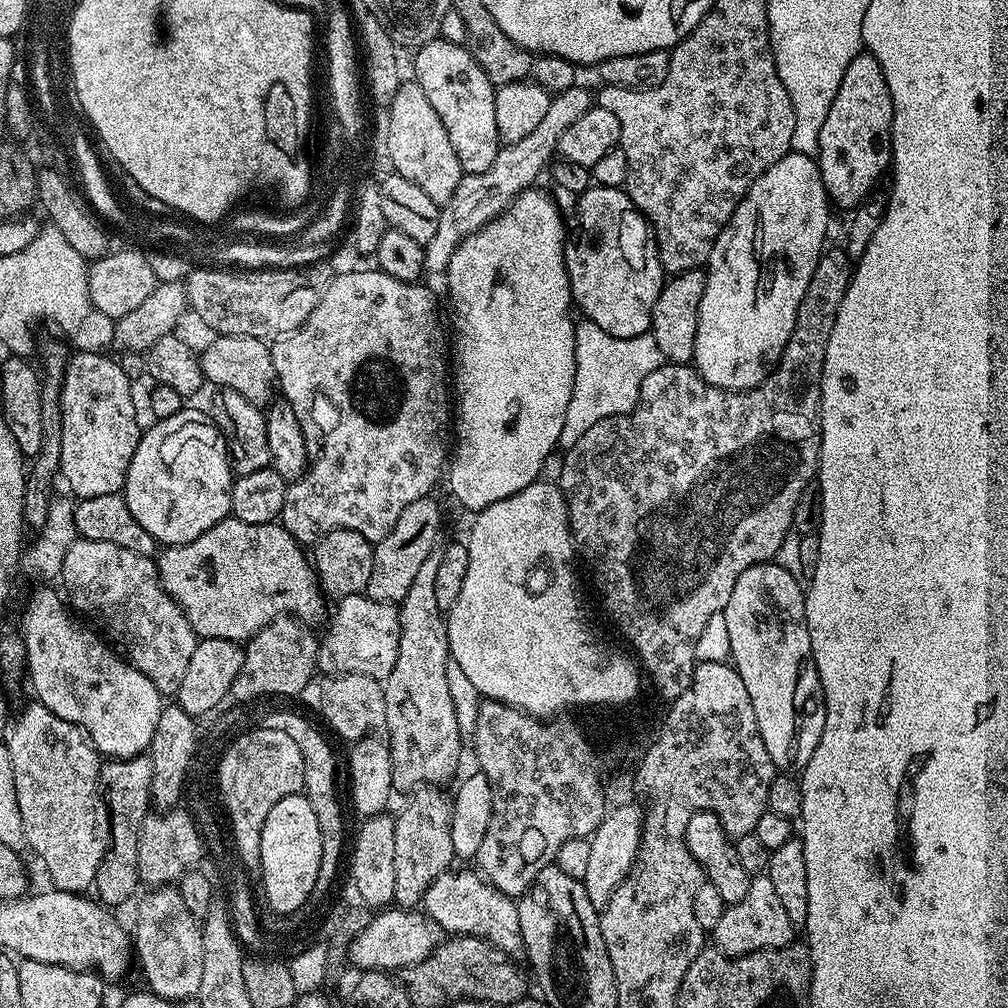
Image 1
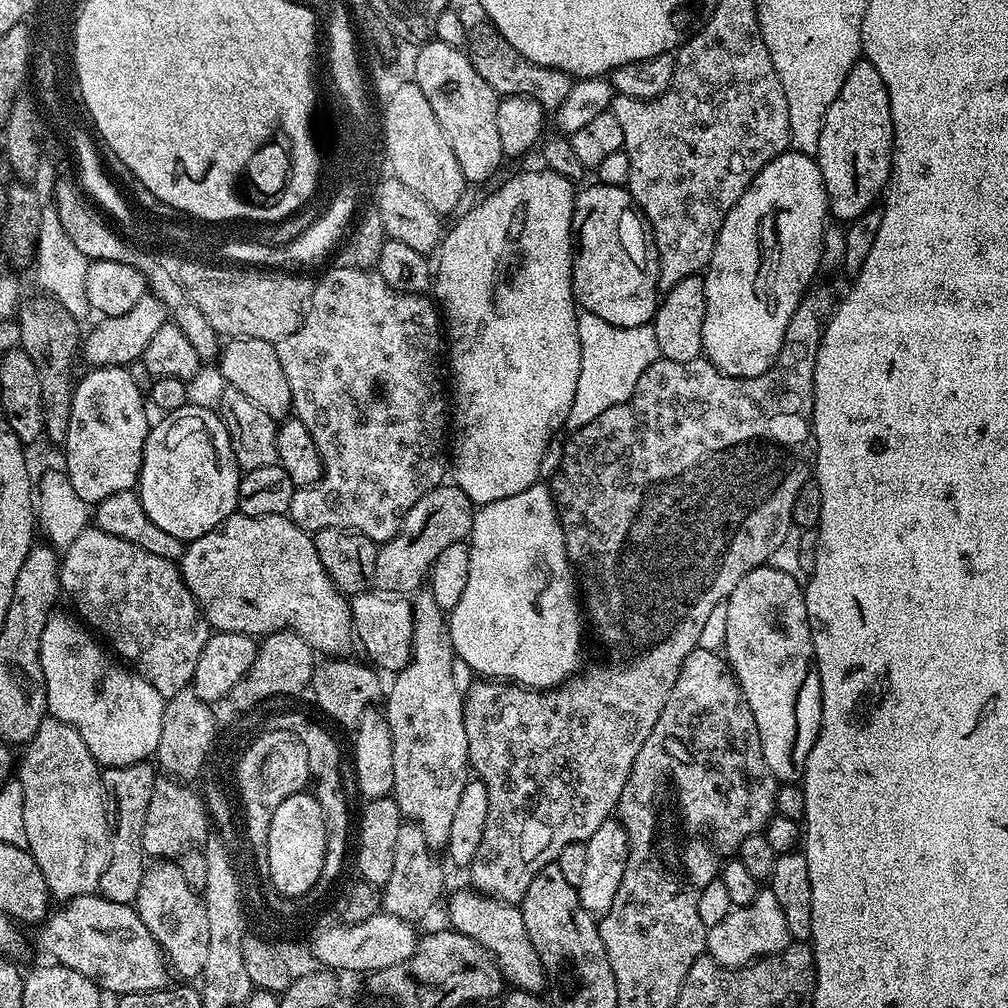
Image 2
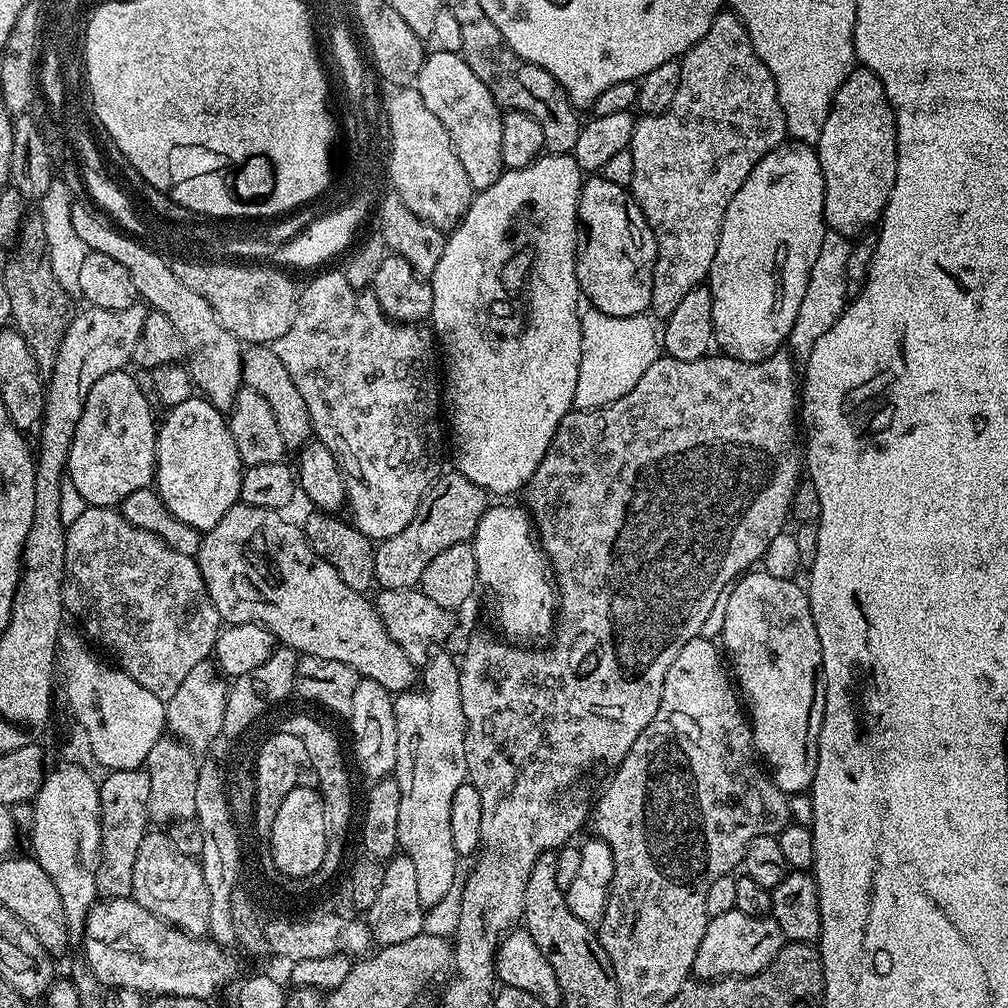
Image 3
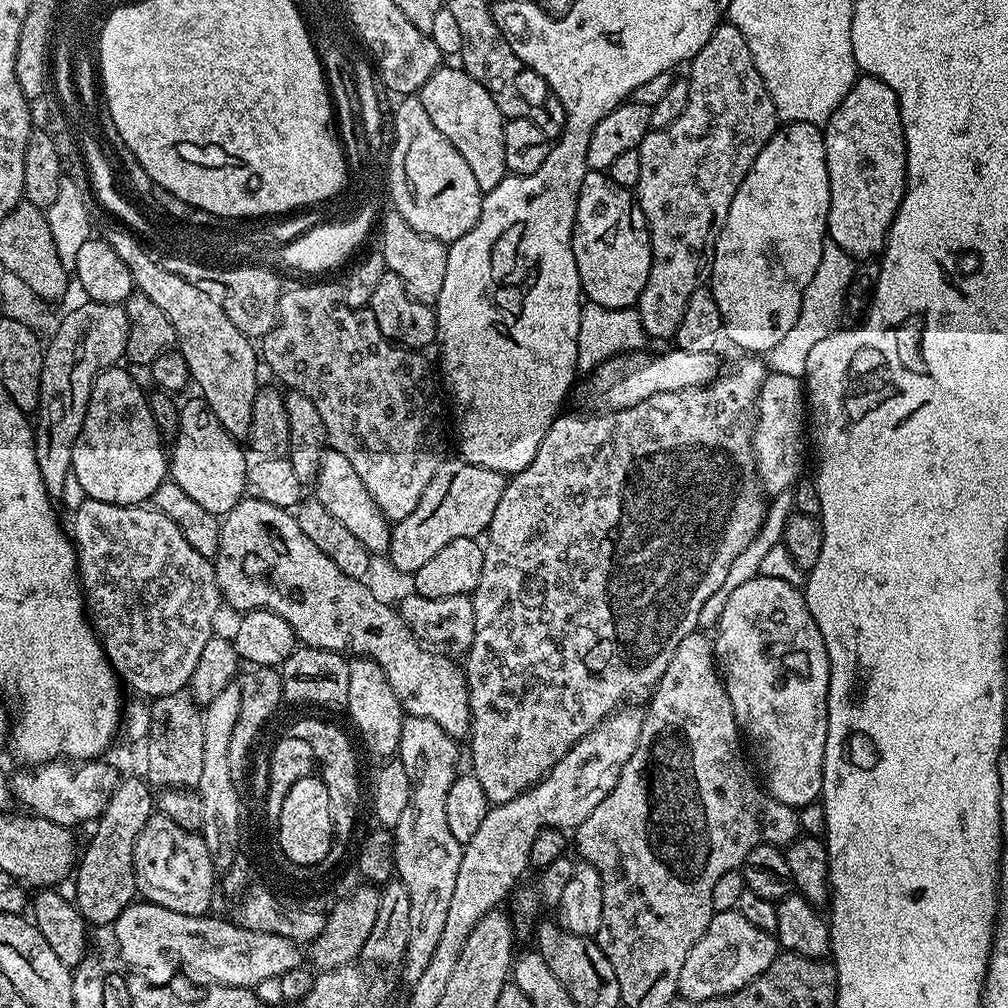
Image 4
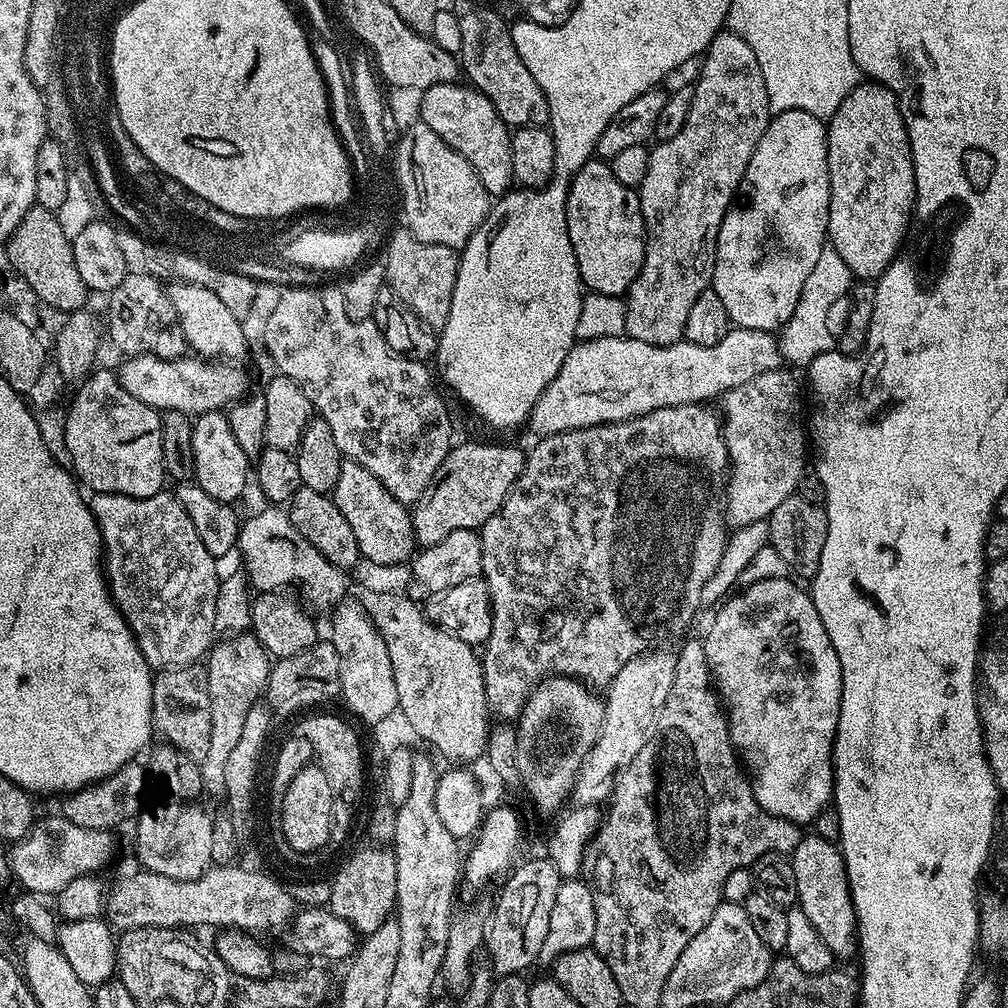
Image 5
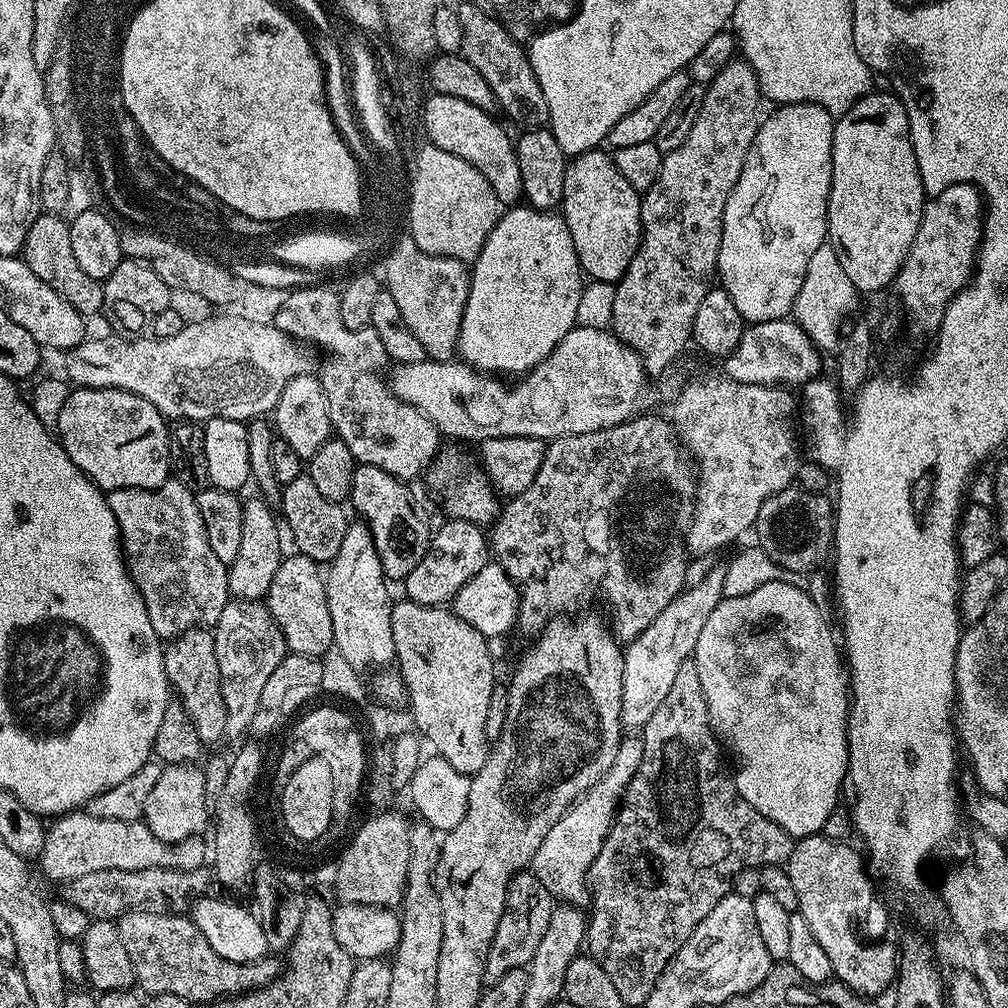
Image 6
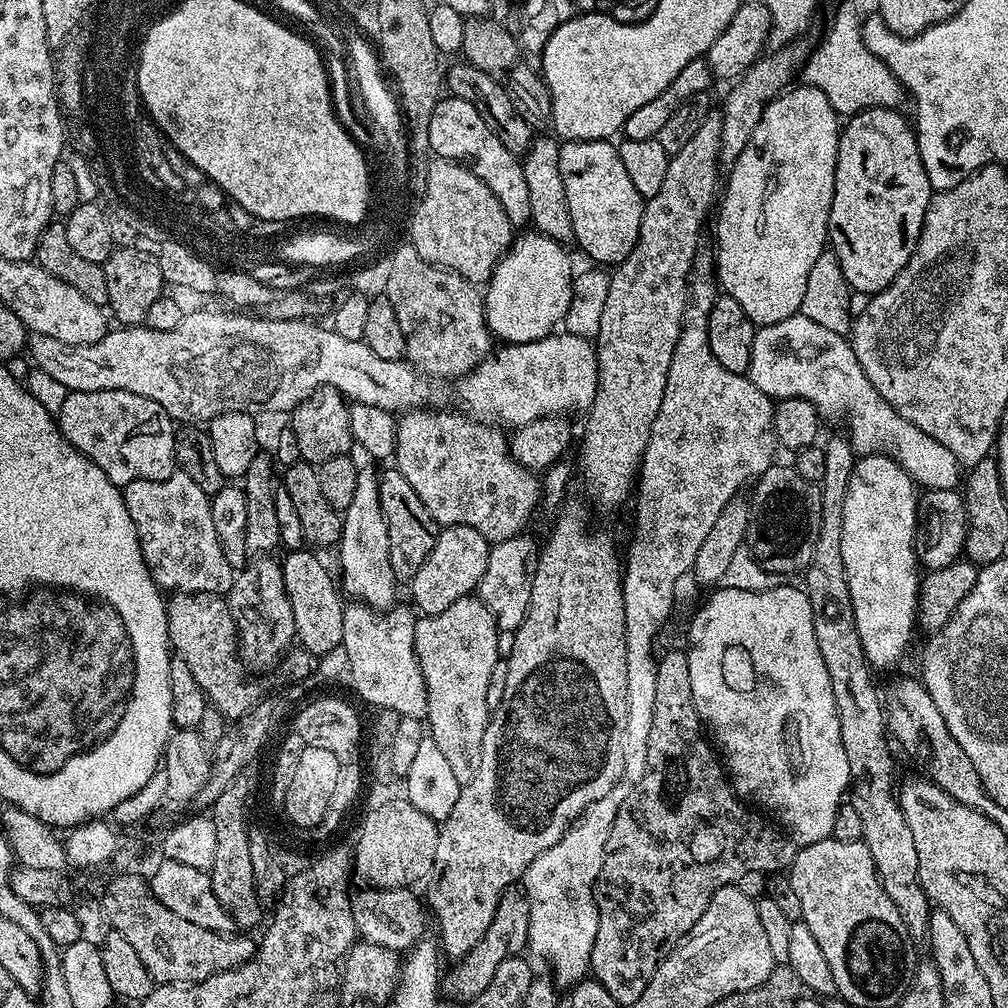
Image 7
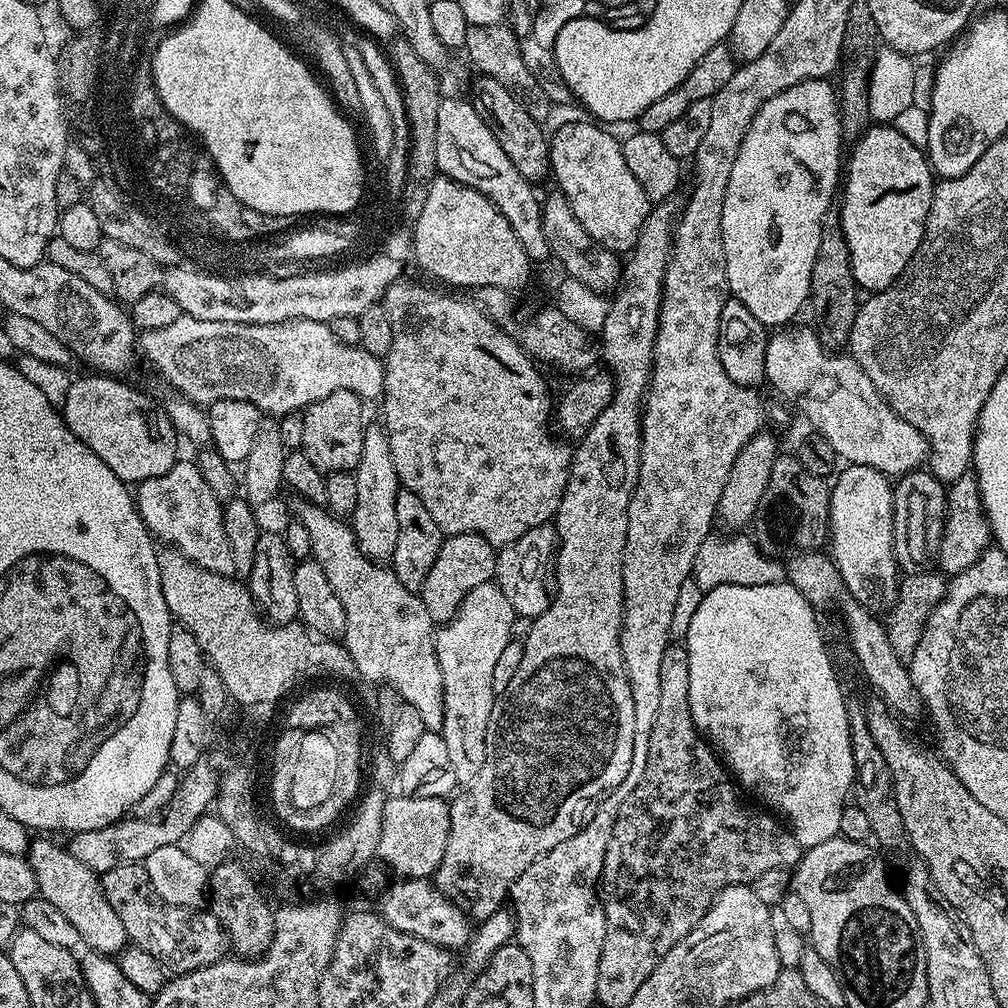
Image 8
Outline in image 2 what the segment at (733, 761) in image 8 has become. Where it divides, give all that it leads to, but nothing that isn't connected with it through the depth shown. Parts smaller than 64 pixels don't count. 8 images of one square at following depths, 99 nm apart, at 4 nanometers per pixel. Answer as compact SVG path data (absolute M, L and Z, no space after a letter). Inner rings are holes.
M771 566L750 570L750 574L746 574L728 595L726 615L726 636L722 648L728 667L740 683L754 714L754 722L758 722L766 766L770 766L777 781L803 781L808 755L820 733L820 676L815 671L812 631L801 581Z

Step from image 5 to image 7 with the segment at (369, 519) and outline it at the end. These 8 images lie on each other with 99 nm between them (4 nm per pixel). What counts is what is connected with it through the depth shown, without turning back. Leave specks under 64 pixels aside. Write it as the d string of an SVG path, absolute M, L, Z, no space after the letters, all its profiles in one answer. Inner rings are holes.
M388 466L385 472L379 473L379 477L378 498L382 502L386 530L390 534L390 570L394 570L394 578L398 582L411 582L414 574L418 574L418 566L422 566L430 550L434 550L438 525L430 510L422 506L422 498L414 494L410 482L402 478L395 466Z

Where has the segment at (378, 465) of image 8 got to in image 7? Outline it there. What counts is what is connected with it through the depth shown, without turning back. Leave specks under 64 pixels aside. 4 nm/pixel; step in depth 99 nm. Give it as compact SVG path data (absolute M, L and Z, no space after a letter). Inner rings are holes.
M360 468L358 487L354 489L354 499L342 513L344 525L338 551L340 551L340 576L345 593L352 595L353 601L367 604L377 610L393 607L398 581L394 578L394 570L390 570L390 534L386 530L386 518L382 510L382 502L378 498L380 477L377 469Z

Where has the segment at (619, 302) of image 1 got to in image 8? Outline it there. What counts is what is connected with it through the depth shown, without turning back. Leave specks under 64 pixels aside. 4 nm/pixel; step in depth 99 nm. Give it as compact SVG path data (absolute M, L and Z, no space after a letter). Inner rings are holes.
M583 119L572 120L551 133L548 149L548 157L552 159L551 175L554 180L556 176L559 191L570 202L574 218L582 222L582 230L590 234L593 245L617 254L631 253L642 234L650 202L634 174L630 174L626 158L622 158L621 141L615 140L607 127Z

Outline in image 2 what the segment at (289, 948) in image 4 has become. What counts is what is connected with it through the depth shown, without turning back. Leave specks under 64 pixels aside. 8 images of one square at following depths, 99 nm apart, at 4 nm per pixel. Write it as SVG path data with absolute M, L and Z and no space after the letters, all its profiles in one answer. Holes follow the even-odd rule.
M99 894L76 896L60 906L57 912L55 909L48 919L43 921L40 930L40 940L55 963L70 970L78 970L78 974L90 978L105 993L159 992L169 987L170 965L160 950L159 942L152 937L150 930L146 930L133 905L110 902Z

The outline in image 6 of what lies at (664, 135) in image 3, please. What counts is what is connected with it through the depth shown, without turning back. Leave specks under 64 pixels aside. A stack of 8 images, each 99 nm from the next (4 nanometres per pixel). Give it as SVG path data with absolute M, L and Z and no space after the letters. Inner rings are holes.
M733 59L732 63L726 65L706 85L704 97L702 98L702 110L698 110L698 118L694 122L694 126L691 128L686 142L682 142L682 146L678 146L678 150L665 155L664 161L662 162L662 170L658 170L658 182L654 182L654 186L650 186L650 190L643 193L640 202L640 245L630 262L630 266L624 271L624 276L615 283L614 314L612 315L610 328L614 335L627 348L633 348L641 360L644 361L644 370L648 373L649 377L656 378L659 372L666 371L683 354L684 347L689 347L692 339L692 327L694 326L694 314L698 314L698 302L702 302L702 298L706 298L710 287L710 281L708 279L713 279L716 271L716 259L718 258L718 250L722 242L722 218L726 210L726 198L730 194L734 182L738 182L738 174L742 174L742 166L746 162L746 154L754 142L756 131L760 129L762 116L761 113L756 113L760 108L760 100L762 101L760 83L754 74L754 70L743 59Z

